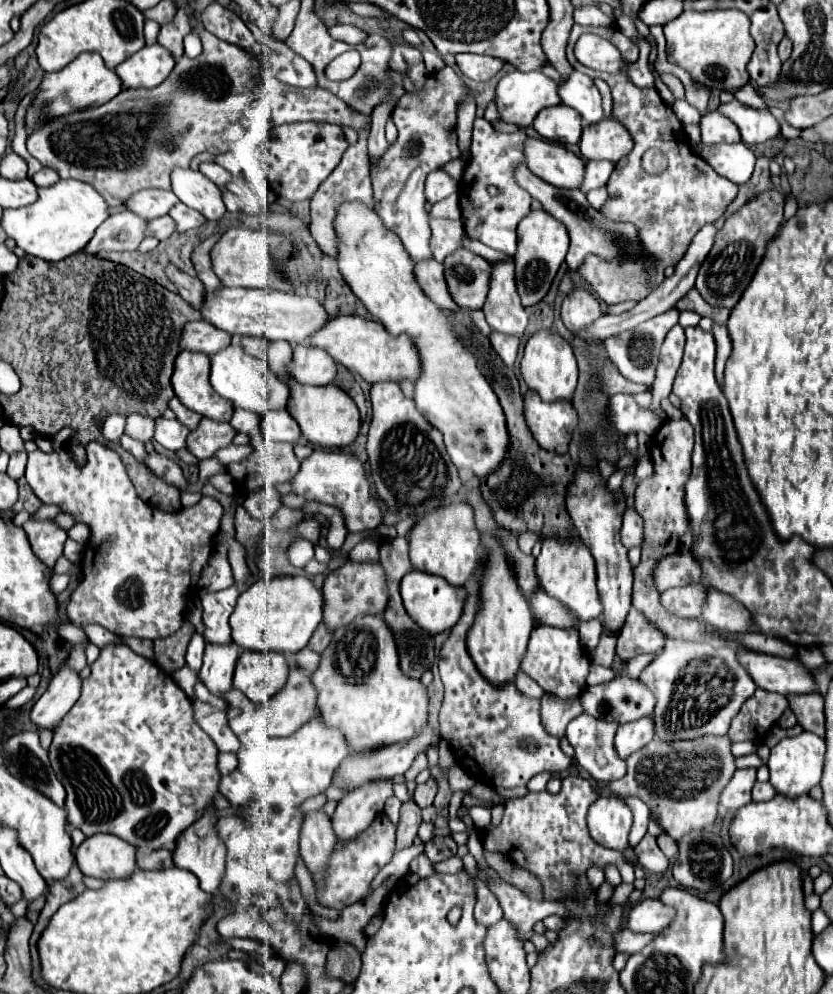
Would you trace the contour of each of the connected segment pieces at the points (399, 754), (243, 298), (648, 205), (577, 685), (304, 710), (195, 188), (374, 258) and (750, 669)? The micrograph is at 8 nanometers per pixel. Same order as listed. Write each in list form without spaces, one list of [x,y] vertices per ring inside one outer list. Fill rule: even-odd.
[[[427,723],[417,733],[417,737],[401,741],[397,745],[391,745],[389,749],[381,749],[381,753],[371,753],[369,757],[353,757],[353,755],[349,755],[341,763],[341,767],[339,767],[333,783],[339,785],[339,787],[343,787],[343,789],[347,789],[347,791],[351,791],[351,787],[357,787],[357,785],[365,783],[365,781],[373,781],[373,779],[381,779],[381,777],[393,779],[395,775],[403,775],[411,767],[411,763],[415,761],[415,757],[419,753],[427,753],[431,747],[439,747],[439,743],[441,743],[441,735],[431,727],[431,723]]]
[[[217,287],[213,293],[205,295],[201,305],[201,315],[213,327],[231,335],[251,335],[265,337],[269,341],[289,341],[291,345],[301,345],[309,339],[309,333],[317,331],[329,319],[327,311],[313,297],[301,297],[297,293],[263,291],[263,289],[241,289],[241,287]]]
[[[573,25],[573,33],[569,37],[567,59],[575,69],[591,77],[601,77],[613,95],[613,113],[611,117],[619,121],[635,141],[635,147],[625,159],[615,165],[615,171],[609,177],[607,191],[609,197],[601,207],[601,215],[615,223],[633,223],[639,233],[641,243],[641,261],[607,261],[599,255],[587,255],[585,263],[577,269],[579,277],[591,287],[591,291],[605,303],[621,303],[621,301],[641,301],[645,299],[659,283],[663,283],[663,271],[669,265],[677,265],[693,235],[709,221],[717,221],[727,205],[737,197],[737,185],[725,177],[719,177],[713,167],[703,161],[689,145],[689,141],[677,141],[677,133],[683,133],[681,121],[675,117],[671,105],[663,103],[655,87],[637,89],[625,77],[611,77],[609,73],[595,73],[591,69],[583,69],[583,65],[575,59],[573,47],[583,33],[595,33],[607,41],[611,41],[627,61],[637,61],[639,49],[621,37],[621,31],[615,27],[583,27]],[[647,151],[657,151],[657,165],[653,171],[663,169],[661,173],[651,173],[643,165],[643,157]]]
[[[541,625],[541,629],[535,627],[531,631],[529,649],[525,661],[521,663],[521,671],[527,677],[531,677],[545,693],[555,695],[563,701],[573,701],[585,689],[585,677],[589,673],[589,665],[591,659],[587,651],[581,649],[577,629],[555,629],[555,627]]]
[[[291,665],[291,673],[289,673],[289,679],[287,679],[285,687],[267,703],[267,733],[269,733],[269,737],[289,737],[303,723],[311,721],[315,717],[315,701],[317,701],[317,691],[313,689],[311,679],[305,673],[301,673],[301,669],[293,669],[293,665]]]
[[[175,169],[173,177],[173,193],[181,203],[199,211],[207,221],[219,221],[225,215],[225,205],[221,201],[219,187],[209,181],[201,171],[191,169]]]
[[[345,203],[339,207],[337,213],[337,233],[339,233],[339,271],[345,279],[345,283],[351,287],[355,297],[363,303],[363,307],[391,333],[391,335],[407,335],[413,345],[417,347],[419,359],[421,359],[421,373],[415,381],[415,395],[413,401],[417,409],[425,415],[425,419],[437,427],[445,437],[447,453],[457,469],[469,469],[479,479],[485,477],[485,473],[491,473],[497,469],[497,461],[505,457],[505,445],[509,443],[509,435],[505,429],[505,415],[499,405],[497,395],[493,393],[489,381],[477,367],[477,359],[473,353],[467,351],[455,329],[451,327],[447,315],[423,293],[415,279],[415,263],[405,253],[405,247],[401,245],[401,239],[395,233],[389,233],[375,211],[367,209],[359,203]]]
[[[745,649],[737,651],[737,661],[751,675],[755,685],[765,691],[779,695],[817,691],[813,677],[799,661]]]

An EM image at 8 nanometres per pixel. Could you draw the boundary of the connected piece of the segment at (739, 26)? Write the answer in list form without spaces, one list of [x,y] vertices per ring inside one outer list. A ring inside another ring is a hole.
[[[685,9],[675,21],[663,27],[667,37],[669,61],[683,69],[689,69],[697,81],[709,85],[709,89],[731,91],[749,83],[747,63],[753,55],[755,41],[749,33],[751,21],[745,13],[737,9],[715,9],[715,11],[695,11]]]

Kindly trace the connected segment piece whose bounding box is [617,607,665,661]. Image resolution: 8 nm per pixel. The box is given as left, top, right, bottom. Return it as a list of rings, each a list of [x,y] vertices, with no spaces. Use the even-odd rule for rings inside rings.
[[[631,607],[629,617],[617,639],[617,657],[629,661],[631,657],[641,653],[657,655],[663,649],[663,645],[665,639],[661,637],[661,633],[657,633],[657,629],[653,629],[653,625],[649,625],[645,617],[635,613],[635,609]]]

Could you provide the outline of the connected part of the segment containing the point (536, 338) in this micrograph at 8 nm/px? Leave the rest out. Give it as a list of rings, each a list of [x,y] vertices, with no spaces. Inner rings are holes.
[[[541,329],[533,333],[525,345],[525,353],[521,359],[521,375],[527,387],[537,391],[543,401],[557,401],[557,399],[571,401],[573,391],[577,387],[577,359],[573,355],[571,345],[551,329]]]

